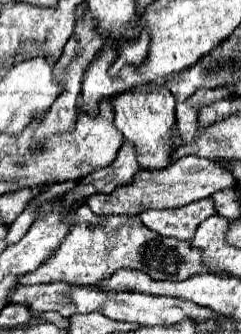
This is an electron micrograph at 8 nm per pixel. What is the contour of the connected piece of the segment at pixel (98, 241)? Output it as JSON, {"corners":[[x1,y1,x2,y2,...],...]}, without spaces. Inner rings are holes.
{"corners":[[83,204,77,208,75,215,67,217,69,233,63,237,55,253,43,261,35,271,19,277,21,285,39,285,63,281,69,285,92,286,101,279,111,277,119,269,143,271,153,279,183,281,191,275,209,271,201,263,201,255,189,243,179,239,163,237,155,231,149,231,137,217,99,217]]}

